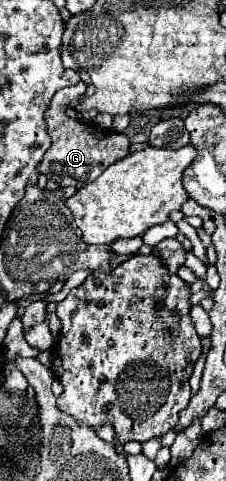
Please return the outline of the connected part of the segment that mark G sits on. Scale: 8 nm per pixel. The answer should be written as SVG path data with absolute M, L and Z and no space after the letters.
M77 83L75 87L61 89L53 97L53 101L45 113L47 133L53 139L53 143L47 149L45 159L39 163L39 173L47 175L61 187L71 185L71 187L79 189L79 187L87 185L87 183L95 181L99 177L99 173L103 173L111 163L115 163L117 159L121 159L129 153L129 139L123 133L99 133L93 129L93 125L81 123L67 115L69 101L77 99L81 93L85 93L85 89L87 89L85 83Z

